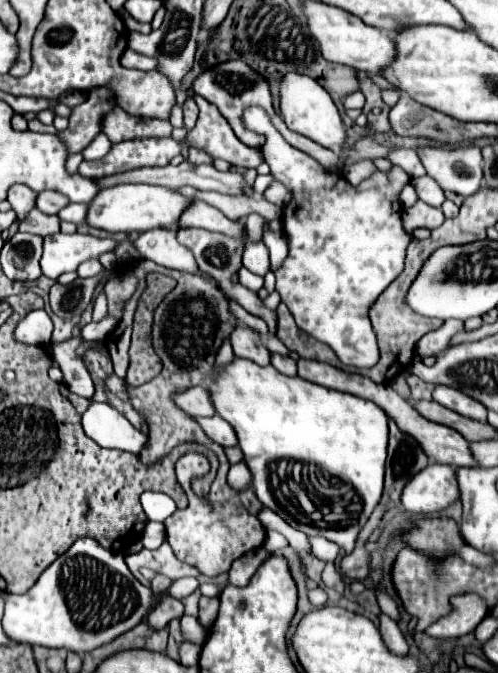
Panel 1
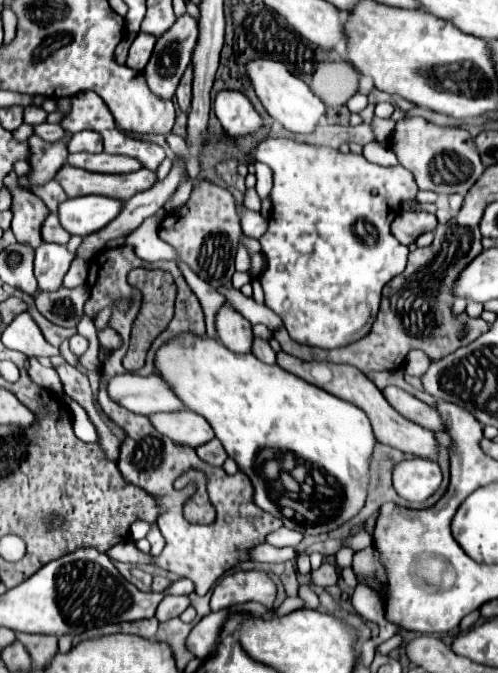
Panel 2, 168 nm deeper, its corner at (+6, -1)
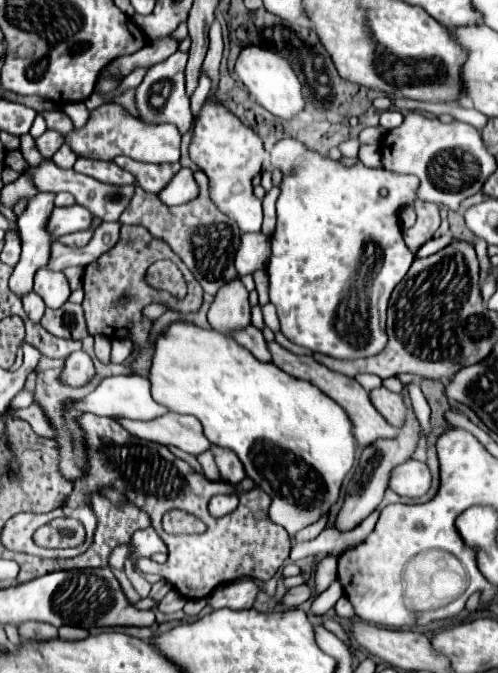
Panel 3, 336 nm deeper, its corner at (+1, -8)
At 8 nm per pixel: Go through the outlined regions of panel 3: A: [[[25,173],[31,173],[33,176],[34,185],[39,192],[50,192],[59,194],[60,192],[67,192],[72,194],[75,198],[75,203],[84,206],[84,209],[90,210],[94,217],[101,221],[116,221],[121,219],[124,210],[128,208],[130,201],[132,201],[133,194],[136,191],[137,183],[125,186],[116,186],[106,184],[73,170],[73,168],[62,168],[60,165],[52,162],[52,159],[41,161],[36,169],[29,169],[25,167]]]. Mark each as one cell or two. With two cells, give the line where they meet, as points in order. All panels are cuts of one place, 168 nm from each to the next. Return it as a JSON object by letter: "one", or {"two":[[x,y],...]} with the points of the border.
{"A":"one"}

